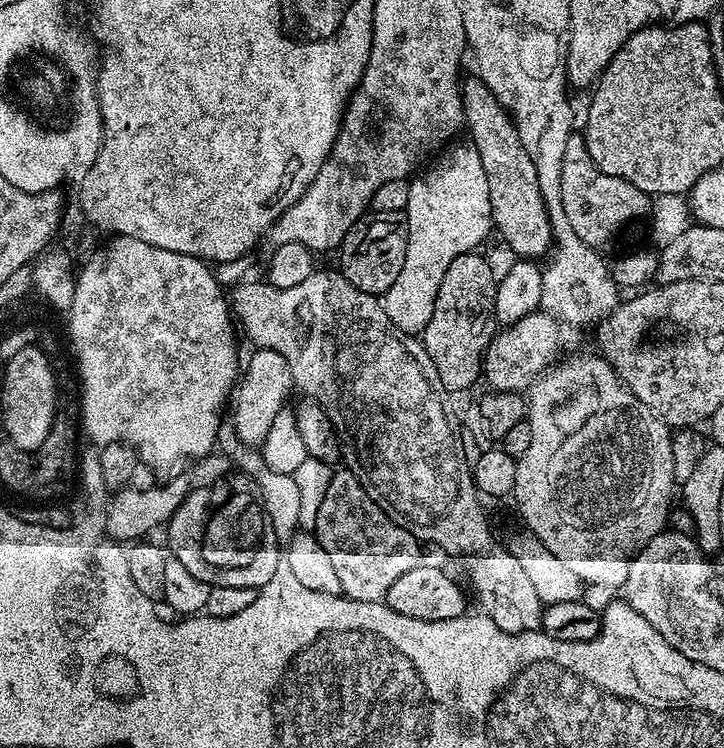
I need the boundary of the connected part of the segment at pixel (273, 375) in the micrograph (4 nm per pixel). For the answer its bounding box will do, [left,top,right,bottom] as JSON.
[232,349,294,446]

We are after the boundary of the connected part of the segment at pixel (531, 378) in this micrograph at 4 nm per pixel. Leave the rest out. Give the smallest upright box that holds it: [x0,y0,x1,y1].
[482,310,560,392]

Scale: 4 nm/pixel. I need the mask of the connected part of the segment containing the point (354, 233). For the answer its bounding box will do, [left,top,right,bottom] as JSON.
[338,210,407,296]

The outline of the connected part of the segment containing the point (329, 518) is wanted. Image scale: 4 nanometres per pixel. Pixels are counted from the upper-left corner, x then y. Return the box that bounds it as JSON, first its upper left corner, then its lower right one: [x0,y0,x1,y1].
[314,471,422,602]

